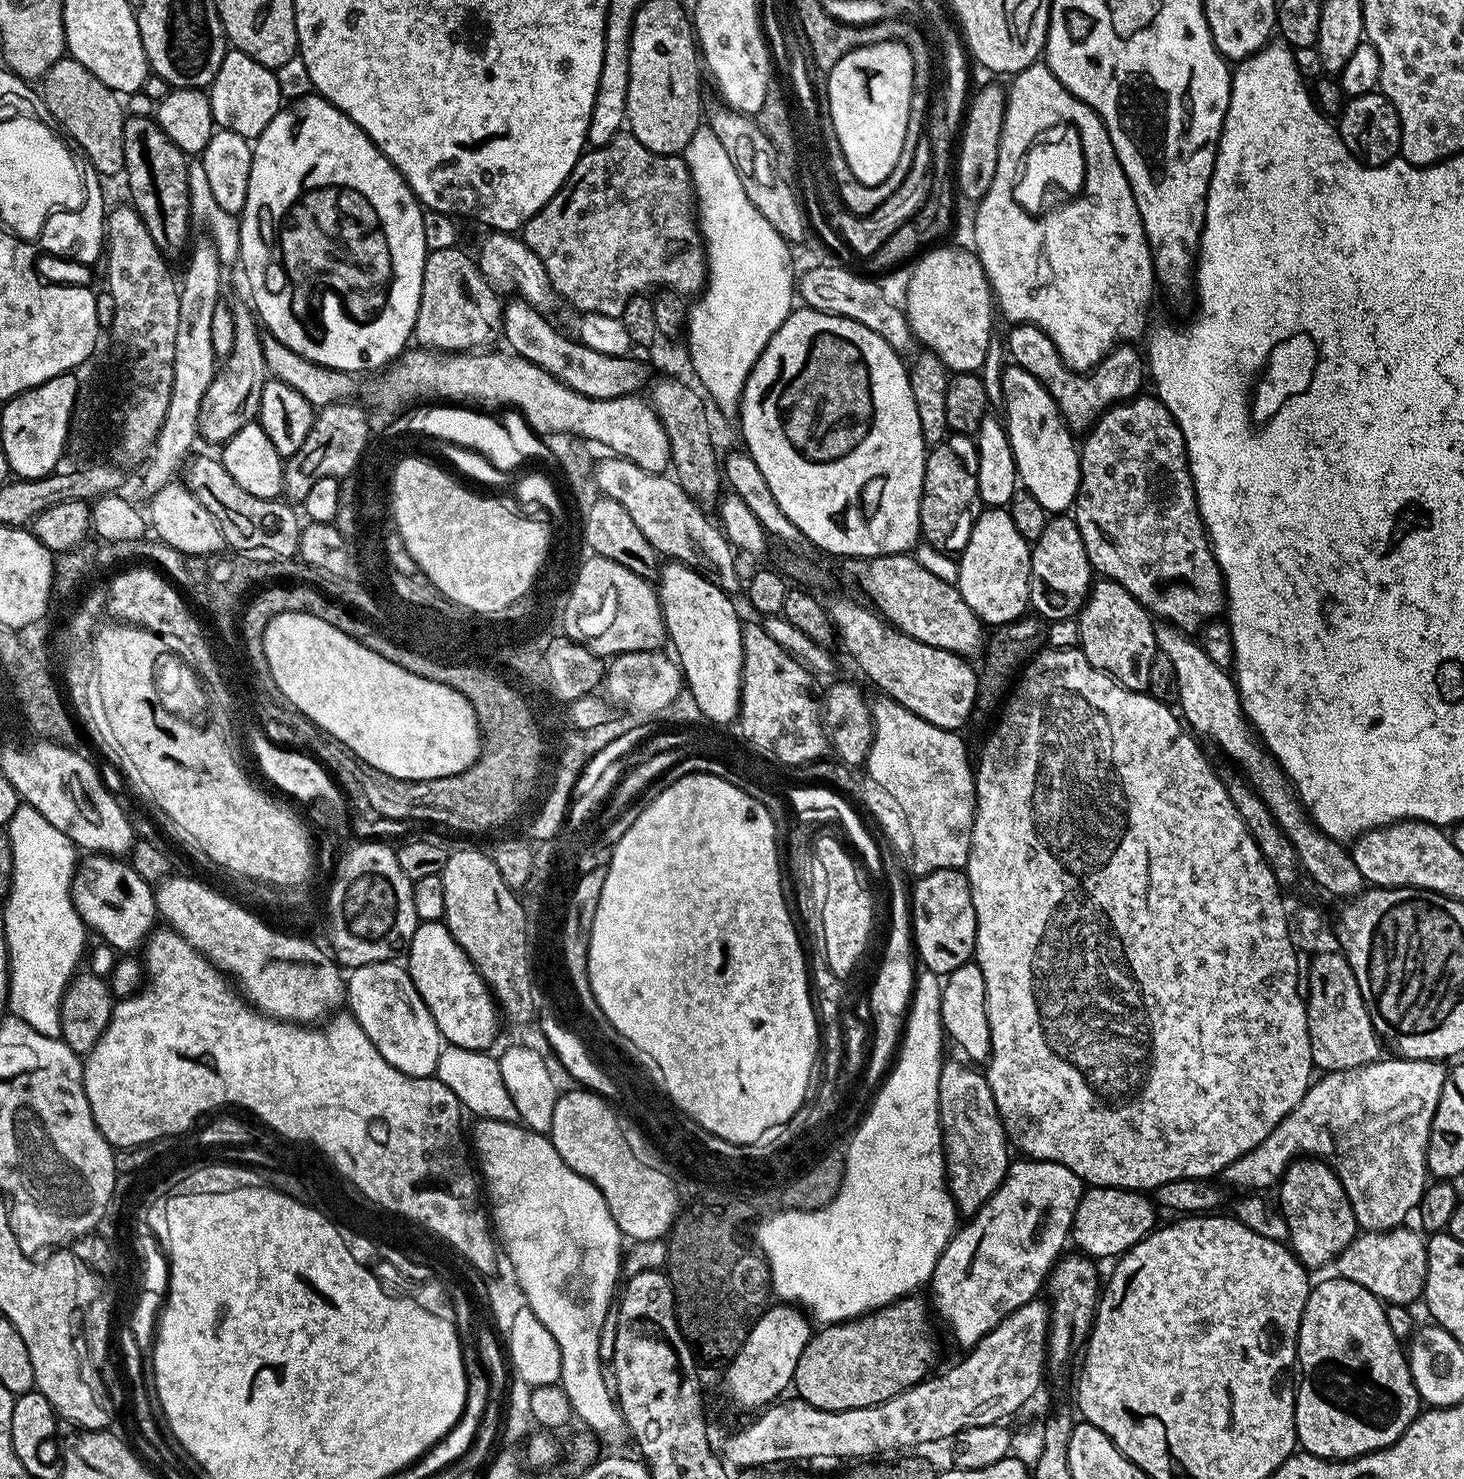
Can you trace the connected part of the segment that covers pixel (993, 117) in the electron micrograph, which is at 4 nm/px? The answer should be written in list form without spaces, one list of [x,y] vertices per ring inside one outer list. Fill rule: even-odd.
[[[990,84],[973,93],[966,110],[966,119],[962,126],[962,142],[960,156],[956,158],[954,180],[957,191],[971,202],[983,200],[990,186],[993,185],[994,174],[997,173],[998,146],[1001,142],[1001,128],[1004,125],[1007,91],[996,84]]]

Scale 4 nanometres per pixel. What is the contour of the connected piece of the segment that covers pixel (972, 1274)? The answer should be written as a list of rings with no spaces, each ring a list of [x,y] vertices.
[[[1031,1158],[1013,1159],[1008,1173],[998,1190],[976,1211],[976,1215],[965,1226],[957,1227],[952,1239],[942,1250],[938,1262],[932,1271],[931,1307],[940,1315],[940,1320],[952,1331],[952,1336],[964,1350],[974,1345],[1002,1318],[1018,1310],[1026,1302],[1037,1299],[1036,1292],[1045,1287],[1046,1281],[1056,1263],[1065,1251],[1072,1231],[1072,1219],[1080,1197],[1086,1191],[1086,1185],[1074,1168],[1067,1168],[1058,1162],[1034,1160]]]

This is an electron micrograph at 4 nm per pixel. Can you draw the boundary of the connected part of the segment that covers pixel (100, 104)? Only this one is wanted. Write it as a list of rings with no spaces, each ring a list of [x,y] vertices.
[[[71,58],[54,62],[54,66],[50,66],[50,70],[42,78],[43,84],[42,100],[44,96],[49,114],[64,127],[63,135],[88,155],[88,164],[101,177],[119,177],[124,171],[122,126],[126,115],[126,109],[120,105],[121,97],[104,85],[97,76],[90,74],[90,70],[82,66],[82,62]]]

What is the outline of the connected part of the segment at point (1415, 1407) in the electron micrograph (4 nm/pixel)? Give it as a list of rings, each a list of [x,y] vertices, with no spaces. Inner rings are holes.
[[[1341,1278],[1333,1279],[1324,1280],[1317,1288],[1315,1285],[1309,1291],[1300,1323],[1300,1333],[1296,1339],[1296,1359],[1301,1376],[1296,1392],[1296,1438],[1303,1451],[1320,1456],[1324,1460],[1355,1460],[1358,1456],[1367,1456],[1369,1452],[1376,1452],[1380,1448],[1388,1448],[1393,1444],[1411,1426],[1412,1421],[1420,1415],[1422,1401],[1408,1369],[1408,1357],[1405,1349],[1402,1347],[1401,1341],[1396,1339],[1394,1330],[1390,1330],[1390,1322],[1386,1322],[1385,1305],[1370,1290],[1364,1289],[1357,1282]]]

